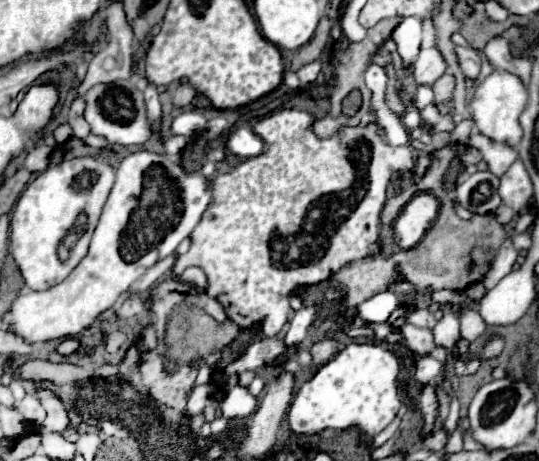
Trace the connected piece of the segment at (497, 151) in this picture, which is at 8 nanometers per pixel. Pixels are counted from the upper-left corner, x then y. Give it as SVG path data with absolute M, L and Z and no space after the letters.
M474 134L470 138L470 142L476 150L480 150L484 162L488 164L488 170L496 176L502 176L506 172L506 168L518 158L518 152L510 144L494 142L484 134Z

